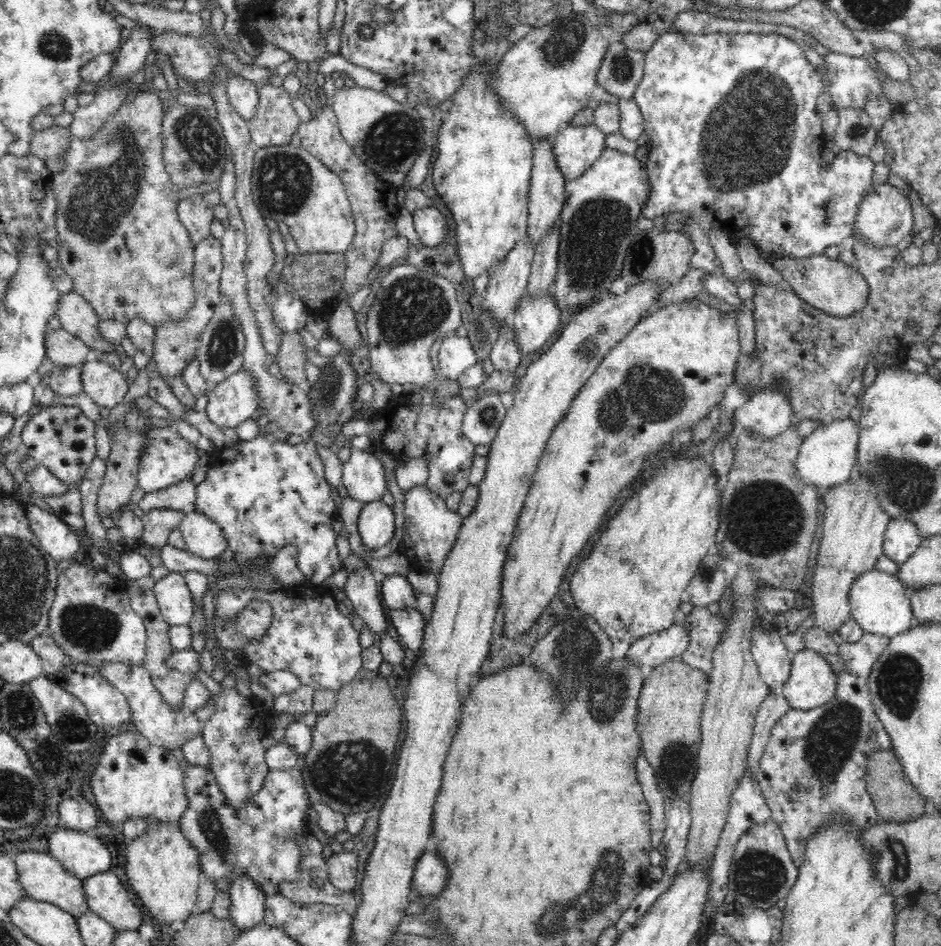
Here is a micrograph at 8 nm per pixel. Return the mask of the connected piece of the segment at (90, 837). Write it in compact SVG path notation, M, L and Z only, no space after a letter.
M56 828L48 839L49 852L62 866L84 880L110 871L112 856L104 842L93 833L70 828Z

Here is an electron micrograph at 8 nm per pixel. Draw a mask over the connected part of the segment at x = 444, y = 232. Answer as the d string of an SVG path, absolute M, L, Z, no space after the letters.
M436 206L418 209L412 212L412 217L421 245L440 246L450 234L446 216Z

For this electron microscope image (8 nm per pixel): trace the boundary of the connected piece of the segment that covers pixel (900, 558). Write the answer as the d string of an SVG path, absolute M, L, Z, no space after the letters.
M892 519L883 536L883 555L901 566L921 546L923 538L918 532L910 520Z

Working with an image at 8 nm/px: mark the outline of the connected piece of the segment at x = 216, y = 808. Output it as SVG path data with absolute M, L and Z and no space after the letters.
M186 764L185 791L189 800L188 808L179 820L184 837L200 851L200 867L204 877L216 882L225 878L230 884L240 875L248 875L260 885L266 896L279 892L282 881L297 881L299 879L299 864L301 850L295 841L298 835L305 835L308 828L309 794L305 789L303 772L298 768L289 770L270 770L264 786L258 794L254 794L244 808L232 808L223 790L208 767Z

